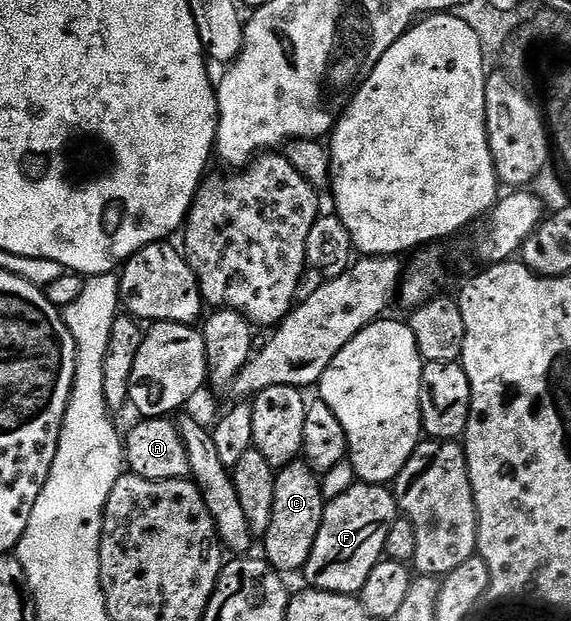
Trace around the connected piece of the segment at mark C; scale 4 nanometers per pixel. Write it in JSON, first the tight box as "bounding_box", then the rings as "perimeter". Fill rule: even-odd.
{"bounding_box":[263,459,326,575],"perimeter":[[[297,459],[279,470],[275,479],[274,507],[271,508],[270,527],[263,534],[263,558],[282,575],[303,570],[313,550],[314,540],[321,529],[326,499],[321,480],[308,463]]]}

